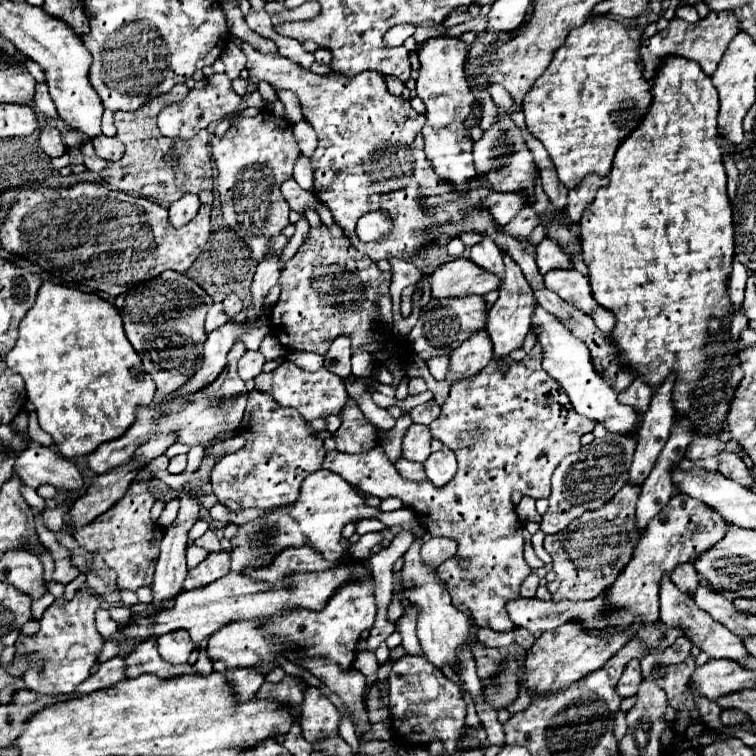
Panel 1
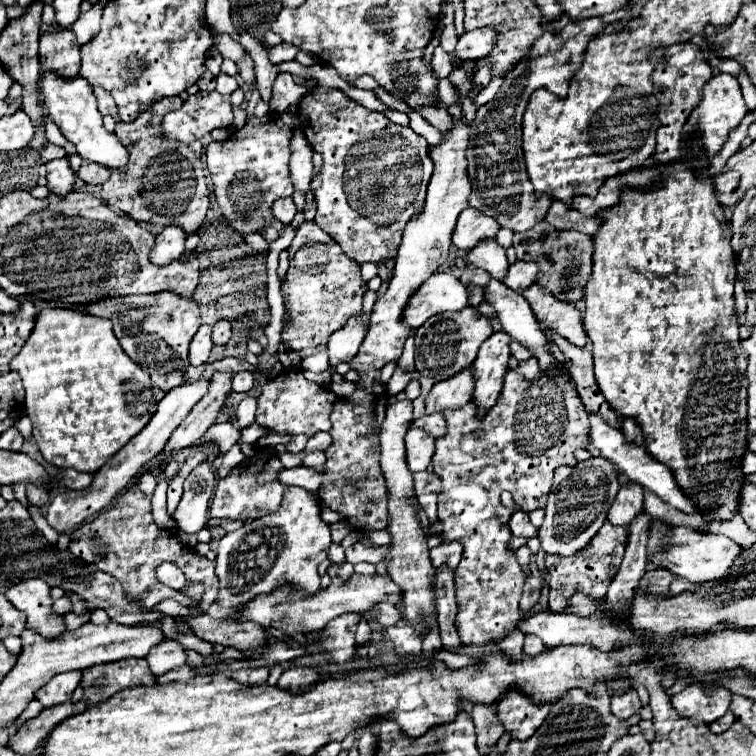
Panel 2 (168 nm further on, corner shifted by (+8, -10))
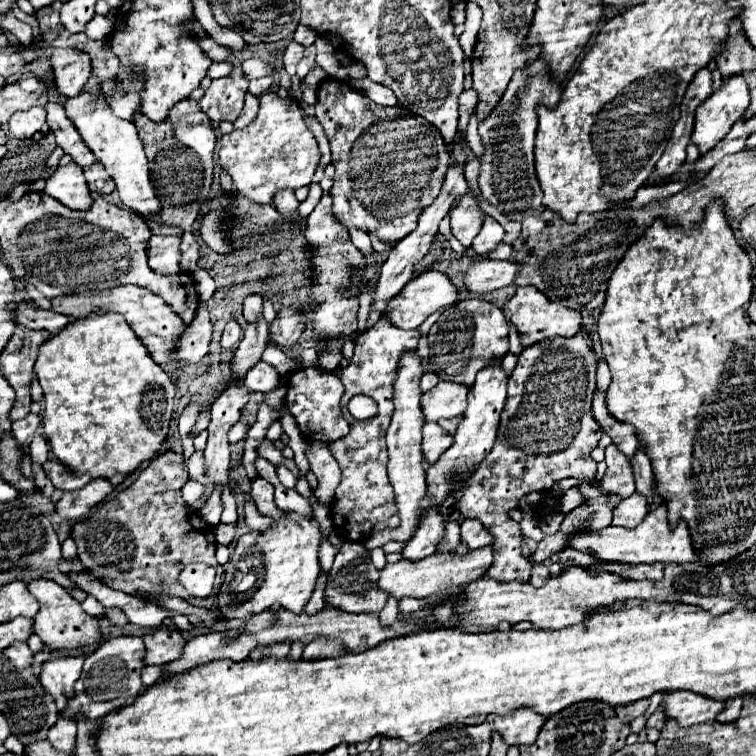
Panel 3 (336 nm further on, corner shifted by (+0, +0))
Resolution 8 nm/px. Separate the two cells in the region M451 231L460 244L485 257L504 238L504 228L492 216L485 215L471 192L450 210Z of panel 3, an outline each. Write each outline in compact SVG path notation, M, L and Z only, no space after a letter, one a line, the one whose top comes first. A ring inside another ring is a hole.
M471 192L465 193L465 196L458 202L458 206L454 206L450 210L449 215L454 238L464 248L471 250L473 240L478 236L485 216L482 209L480 209L477 198Z
M485 215L478 236L473 240L471 252L485 257L493 251L504 238L504 228L492 216Z

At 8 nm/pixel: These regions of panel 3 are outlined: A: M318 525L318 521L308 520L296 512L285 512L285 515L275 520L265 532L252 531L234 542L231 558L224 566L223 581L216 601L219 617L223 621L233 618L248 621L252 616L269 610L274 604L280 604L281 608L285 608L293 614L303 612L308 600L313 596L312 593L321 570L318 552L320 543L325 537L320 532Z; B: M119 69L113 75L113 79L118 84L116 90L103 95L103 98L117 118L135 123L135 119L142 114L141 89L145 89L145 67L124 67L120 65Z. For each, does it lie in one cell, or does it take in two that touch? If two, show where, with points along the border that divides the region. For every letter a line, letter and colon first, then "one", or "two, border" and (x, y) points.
A: one
B: one

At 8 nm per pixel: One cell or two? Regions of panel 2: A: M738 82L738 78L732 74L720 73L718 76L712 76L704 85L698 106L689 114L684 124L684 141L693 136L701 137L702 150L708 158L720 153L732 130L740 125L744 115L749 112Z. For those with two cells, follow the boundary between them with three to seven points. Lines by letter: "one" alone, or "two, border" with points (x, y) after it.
A: one

